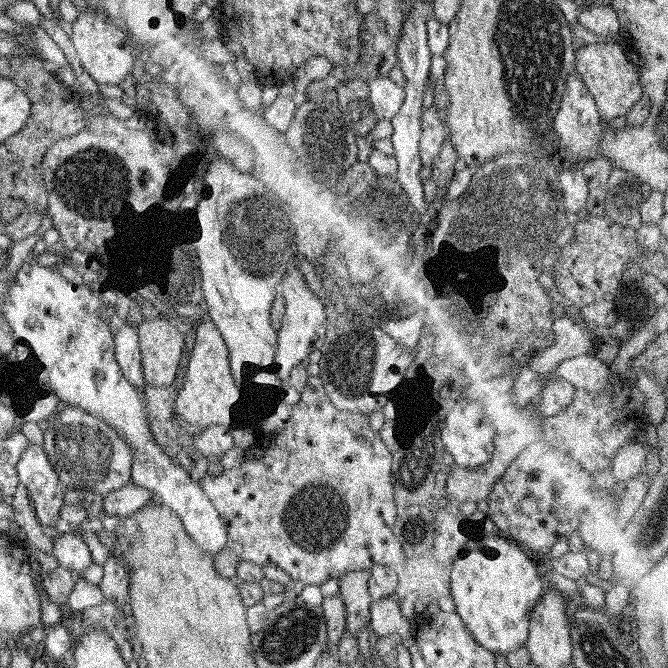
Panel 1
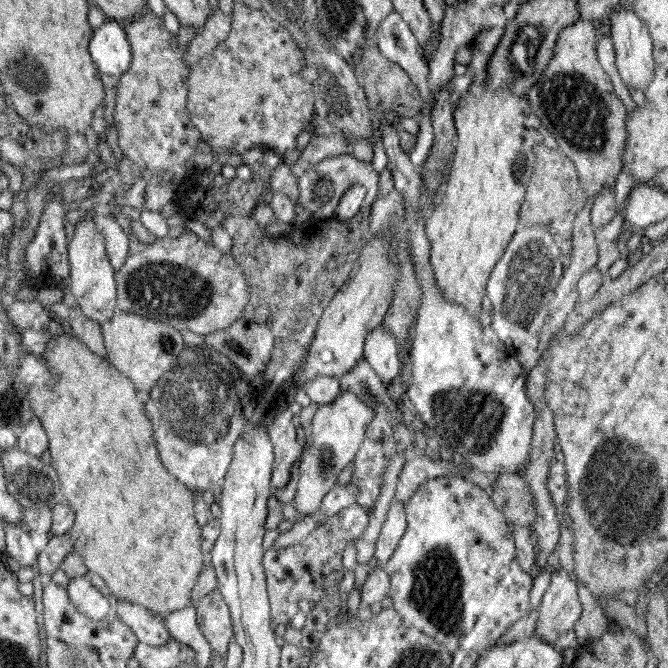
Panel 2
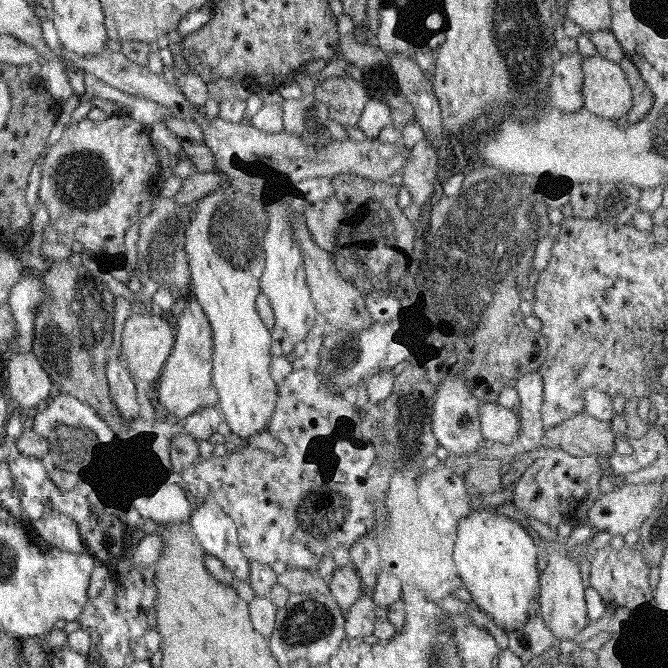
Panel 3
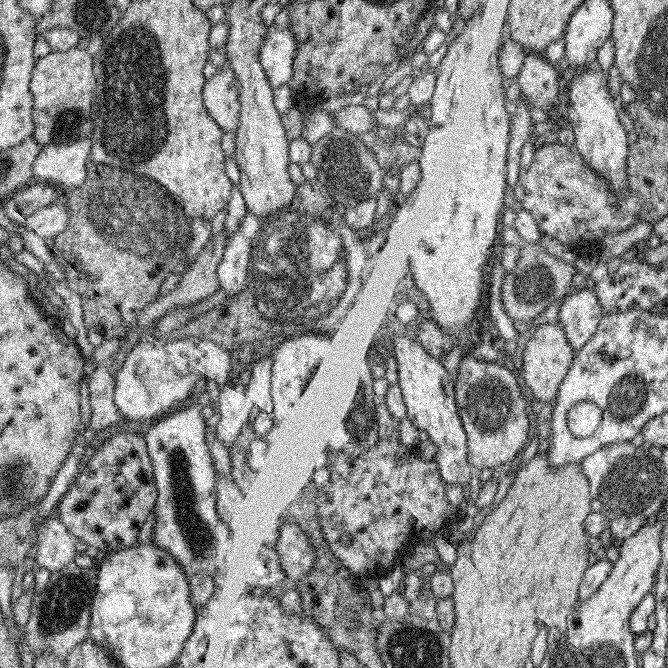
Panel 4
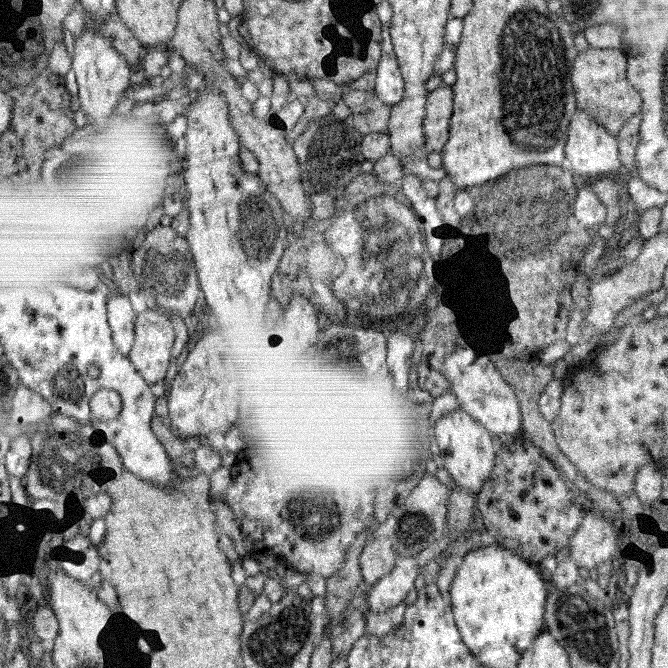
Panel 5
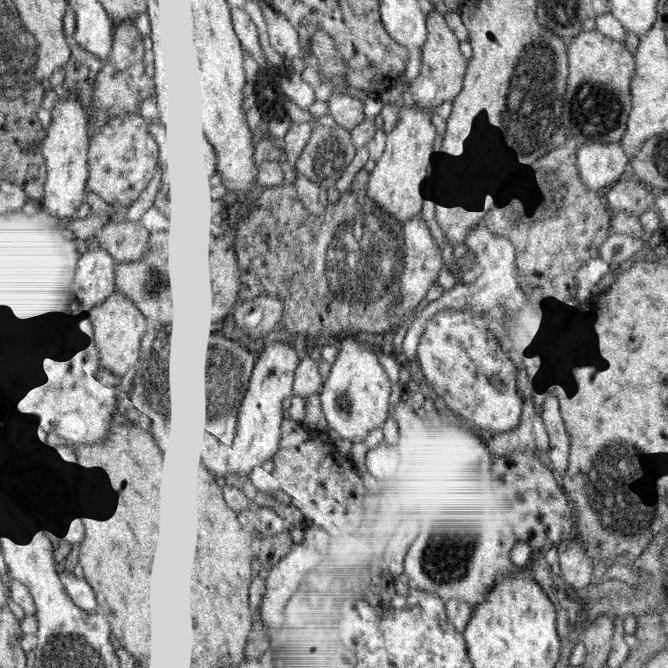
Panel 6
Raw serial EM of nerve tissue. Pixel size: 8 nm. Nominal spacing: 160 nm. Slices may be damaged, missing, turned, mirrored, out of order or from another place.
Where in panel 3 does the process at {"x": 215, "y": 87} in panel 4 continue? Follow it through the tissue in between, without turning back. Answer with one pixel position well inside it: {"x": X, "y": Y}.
{"x": 420, "y": 174}

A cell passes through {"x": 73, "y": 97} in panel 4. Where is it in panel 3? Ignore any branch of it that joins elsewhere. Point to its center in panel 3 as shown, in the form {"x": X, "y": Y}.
{"x": 605, "y": 90}

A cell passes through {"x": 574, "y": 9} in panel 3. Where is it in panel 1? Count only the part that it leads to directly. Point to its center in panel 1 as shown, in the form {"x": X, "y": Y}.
{"x": 603, "y": 20}

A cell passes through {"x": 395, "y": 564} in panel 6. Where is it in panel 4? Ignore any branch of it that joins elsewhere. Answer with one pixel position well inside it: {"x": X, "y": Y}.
{"x": 233, "y": 508}

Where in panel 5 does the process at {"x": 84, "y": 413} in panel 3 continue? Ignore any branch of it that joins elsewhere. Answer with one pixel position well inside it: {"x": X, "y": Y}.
{"x": 70, "y": 460}

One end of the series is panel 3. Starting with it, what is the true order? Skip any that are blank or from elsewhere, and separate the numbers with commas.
3, 1, 5, 4, 6, 2

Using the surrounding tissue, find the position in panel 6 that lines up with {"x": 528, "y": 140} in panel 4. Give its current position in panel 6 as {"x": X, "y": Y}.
{"x": 137, "y": 116}

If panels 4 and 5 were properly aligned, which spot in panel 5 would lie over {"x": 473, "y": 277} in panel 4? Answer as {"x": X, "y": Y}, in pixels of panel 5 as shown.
{"x": 220, "y": 261}

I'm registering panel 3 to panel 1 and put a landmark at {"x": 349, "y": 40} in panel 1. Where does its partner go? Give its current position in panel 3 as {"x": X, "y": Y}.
{"x": 341, "y": 46}

